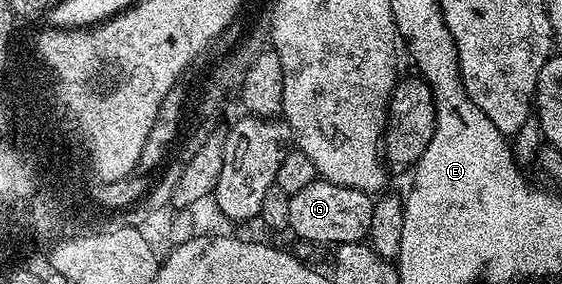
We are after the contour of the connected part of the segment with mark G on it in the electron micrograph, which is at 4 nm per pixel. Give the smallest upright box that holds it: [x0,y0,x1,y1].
[290,178,374,243]

